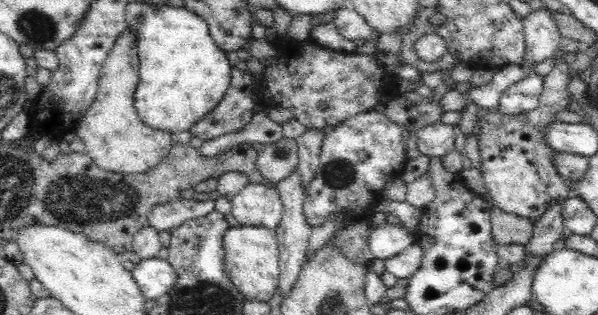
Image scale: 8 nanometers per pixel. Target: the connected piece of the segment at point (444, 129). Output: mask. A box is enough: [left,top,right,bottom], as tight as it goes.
[417,120,457,157]

